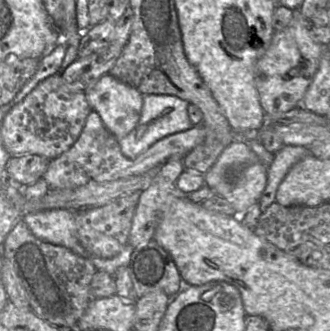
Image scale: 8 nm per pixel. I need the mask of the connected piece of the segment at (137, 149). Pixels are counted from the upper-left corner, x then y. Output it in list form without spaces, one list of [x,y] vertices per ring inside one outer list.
[[[144,95],[137,125],[128,135],[117,139],[122,154],[135,159],[160,139],[191,128],[189,104],[173,95]]]

